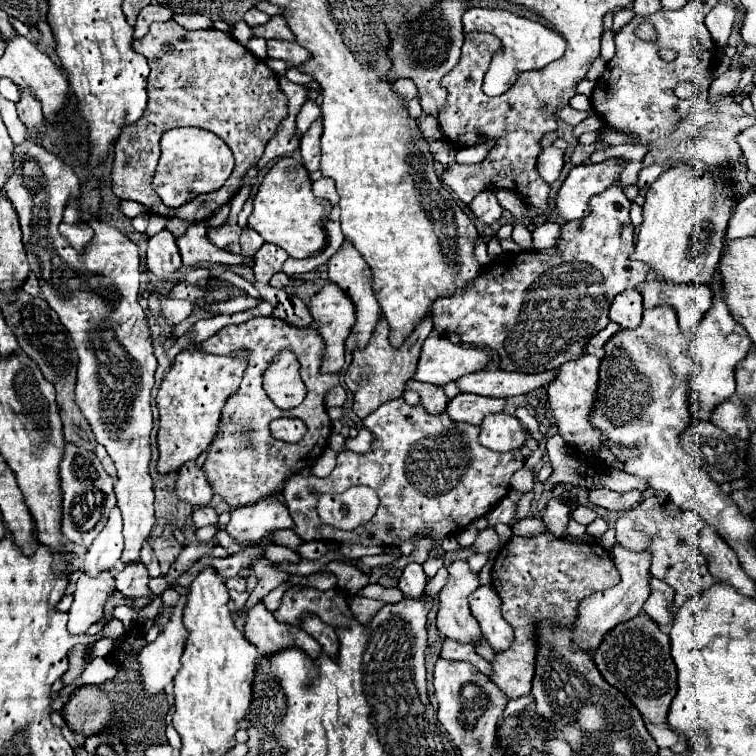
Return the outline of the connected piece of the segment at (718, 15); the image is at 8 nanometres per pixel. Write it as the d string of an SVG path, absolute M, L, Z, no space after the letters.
M717 4L713 8L713 12L707 14L707 28L709 28L709 32L719 48L727 46L729 34L731 34L733 24L735 24L735 16L737 16L737 10L733 10L727 4Z

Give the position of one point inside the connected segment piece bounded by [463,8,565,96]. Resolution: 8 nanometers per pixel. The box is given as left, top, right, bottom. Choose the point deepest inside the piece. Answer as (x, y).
(527, 45)

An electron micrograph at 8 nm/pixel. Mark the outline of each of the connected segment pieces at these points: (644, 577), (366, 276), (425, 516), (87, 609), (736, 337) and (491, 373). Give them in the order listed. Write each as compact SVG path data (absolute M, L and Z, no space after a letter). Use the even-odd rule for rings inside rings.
M615 544L613 548L613 562L621 574L621 582L615 588L607 588L603 592L595 592L593 596L587 596L579 604L579 614L577 620L573 622L573 648L583 650L593 654L597 646L601 644L603 636L617 624L631 620L637 616L645 604L645 600L651 594L651 576L649 576L649 566L651 566L651 556L649 552L629 552L627 548L621 548Z
M347 240L339 248L339 252L327 262L327 266L329 266L329 280L333 284L337 284L351 298L351 302L355 306L355 318L357 320L355 320L355 324L353 324L353 328L351 328L347 340L345 340L345 348L349 352L361 350L361 348L367 346L367 342L369 342L369 338L371 338L371 334L373 334L373 330L375 330L375 326L377 326L377 322L381 318L379 304L377 304L377 300L373 296L373 288L371 288L371 272L369 272L369 266L361 258L361 254L353 246L347 244Z
M403 398L387 402L379 406L375 412L371 412L367 418L363 418L363 428L371 430L375 438L369 452L359 454L350 450L341 451L337 454L335 470L327 478L319 478L319 476L303 478L301 474L293 474L285 482L281 494L295 522L293 532L303 542L333 540L339 544L363 544L363 546L375 544L375 546L391 548L391 546L401 546L407 540L413 540L421 532L429 534L433 540L443 540L447 536L459 534L475 518L483 518L487 512L491 512L497 506L497 502L507 496L511 476L525 464L521 452L517 454L517 458L511 458L511 454L495 454L493 450L481 446L479 426L455 424L453 420L449 420L449 414L445 410L441 414L429 414L421 404L409 406ZM355 484L365 484L377 492L377 496L381 498L377 514L369 524L359 526L351 532L333 530L333 527L321 522L317 514L317 500L321 494L343 492Z
M103 570L99 576L81 574L75 584L75 600L69 610L69 632L85 634L91 624L103 618L103 606L107 598L117 590L115 578L109 570Z
M719 278L713 280L711 284L715 296L713 296L713 308L709 314L703 318L697 336L691 338L689 344L689 356L697 362L699 372L689 378L689 390L691 390L691 416L695 420L709 420L709 414L723 404L725 400L733 398L735 394L735 366L739 364L741 358L747 356L751 348L749 336L745 336L745 330L739 328L739 324L733 320L729 314L729 308L723 298L723 290L719 284Z
M485 370L463 376L457 380L461 392L471 392L489 398L509 398L519 394L535 392L543 386L549 386L557 378L559 370L549 370L541 374L521 374L521 372L505 372L505 370Z

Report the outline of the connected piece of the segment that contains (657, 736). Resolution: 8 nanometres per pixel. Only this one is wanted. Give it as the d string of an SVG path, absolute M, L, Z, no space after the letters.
M647 724L647 730L659 748L671 748L673 744L677 744L677 734L671 728L659 728L655 724Z

